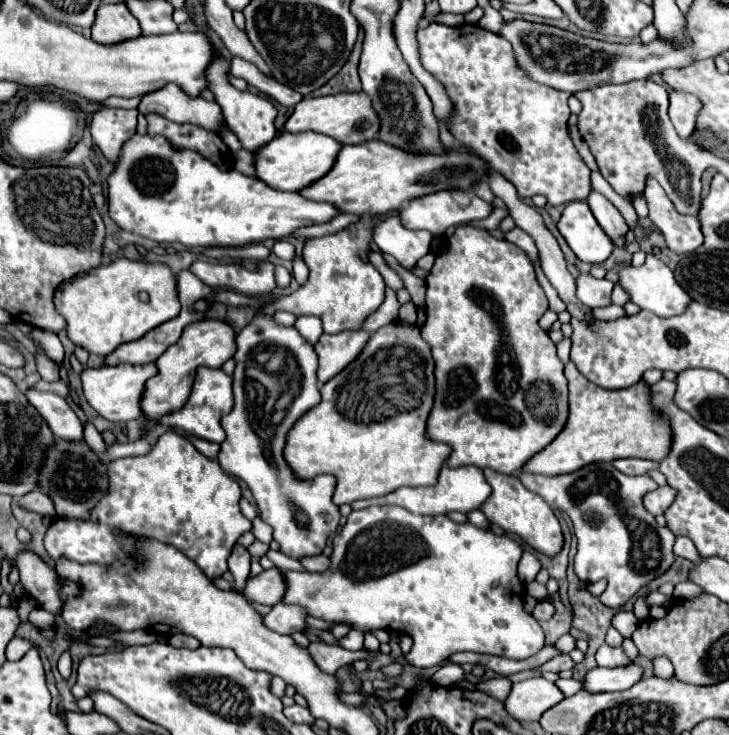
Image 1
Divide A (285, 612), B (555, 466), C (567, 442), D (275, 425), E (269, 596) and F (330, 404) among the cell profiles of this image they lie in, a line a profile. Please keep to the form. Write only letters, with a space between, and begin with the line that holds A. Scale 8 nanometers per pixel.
A
B C
D
E
F

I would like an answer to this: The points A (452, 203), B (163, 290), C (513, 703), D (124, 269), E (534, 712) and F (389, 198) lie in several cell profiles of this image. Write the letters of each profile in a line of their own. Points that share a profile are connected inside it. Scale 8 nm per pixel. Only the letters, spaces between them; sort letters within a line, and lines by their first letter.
A
B D
C E
F

